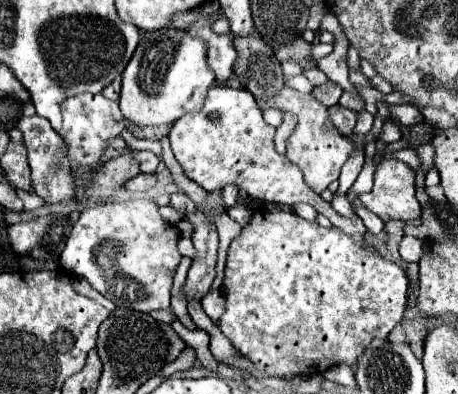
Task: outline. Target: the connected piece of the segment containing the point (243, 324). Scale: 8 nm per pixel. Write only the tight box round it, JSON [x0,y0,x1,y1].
[218,209,408,377]

